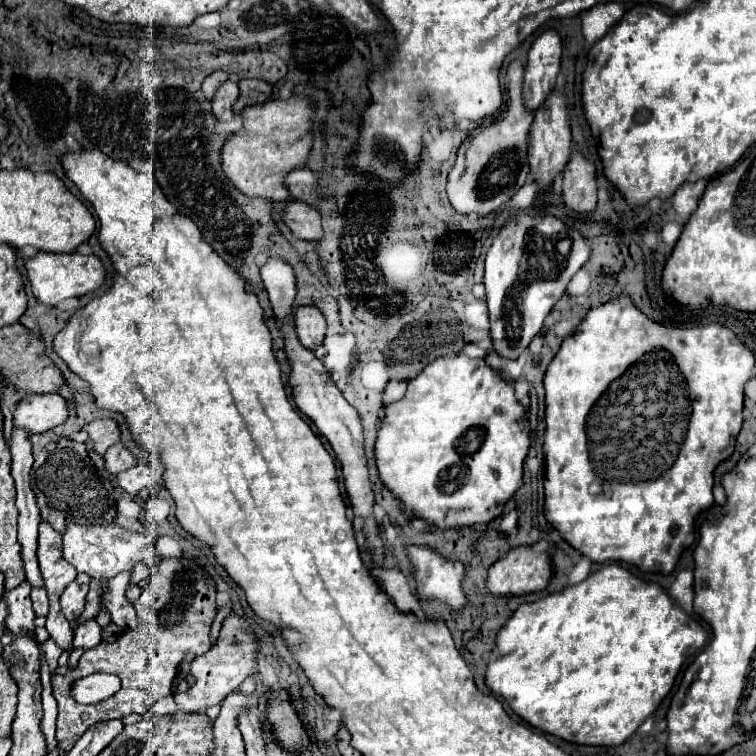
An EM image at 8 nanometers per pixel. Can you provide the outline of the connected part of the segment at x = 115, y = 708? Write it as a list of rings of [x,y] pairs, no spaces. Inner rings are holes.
[[[164,559],[158,573],[142,589],[134,609],[140,619],[140,629],[120,633],[120,643],[100,643],[84,651],[74,671],[68,675],[52,675],[52,695],[58,701],[56,739],[60,747],[74,747],[80,735],[94,723],[108,719],[122,719],[128,713],[144,715],[162,697],[172,695],[172,683],[178,673],[182,655],[192,651],[204,655],[210,649],[210,625],[216,615],[216,591],[206,587],[204,571],[194,559]],[[90,673],[112,673],[120,677],[122,687],[116,695],[96,703],[80,705],[72,699],[70,689],[76,679]]]

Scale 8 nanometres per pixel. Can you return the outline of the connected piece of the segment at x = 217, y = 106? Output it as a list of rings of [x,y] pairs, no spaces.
[[[226,81],[218,87],[214,101],[212,101],[212,115],[216,121],[224,121],[226,117],[232,117],[232,103],[238,97],[238,85],[236,81]]]

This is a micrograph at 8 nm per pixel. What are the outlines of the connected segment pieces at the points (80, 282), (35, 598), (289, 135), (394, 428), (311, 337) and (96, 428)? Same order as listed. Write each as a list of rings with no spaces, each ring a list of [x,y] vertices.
[[[38,253],[30,257],[24,267],[34,297],[44,305],[58,305],[68,297],[82,297],[98,289],[104,283],[106,275],[106,269],[98,257],[78,253]]]
[[[32,587],[30,597],[32,597],[32,607],[34,607],[36,615],[38,617],[40,615],[46,617],[46,613],[48,613],[48,595],[46,595],[46,589],[44,587]]]
[[[306,97],[290,99],[268,99],[262,105],[244,107],[240,113],[242,127],[234,131],[222,145],[220,159],[224,175],[242,191],[246,197],[260,197],[270,201],[286,201],[288,189],[282,185],[282,177],[290,169],[304,167],[308,151],[312,147],[312,107]]]
[[[454,355],[454,357],[438,357],[436,361],[428,363],[418,377],[408,381],[408,389],[404,397],[384,409],[384,417],[382,417],[376,447],[374,447],[374,459],[376,459],[378,475],[384,487],[390,489],[394,495],[398,495],[406,503],[406,507],[410,507],[418,517],[422,517],[426,523],[434,525],[436,529],[462,529],[462,527],[472,527],[480,521],[488,523],[502,513],[508,499],[512,499],[514,493],[524,483],[522,463],[524,463],[524,457],[528,455],[528,449],[530,449],[530,431],[528,431],[526,411],[514,397],[514,385],[502,381],[498,373],[484,363],[484,359],[468,359],[466,355]]]
[[[298,307],[294,311],[294,327],[300,343],[310,351],[316,351],[326,337],[326,321],[316,307]]]
[[[100,419],[100,421],[92,421],[84,427],[84,431],[88,433],[90,441],[94,443],[94,451],[98,455],[104,455],[106,449],[114,443],[120,441],[120,429],[116,425],[114,419]]]

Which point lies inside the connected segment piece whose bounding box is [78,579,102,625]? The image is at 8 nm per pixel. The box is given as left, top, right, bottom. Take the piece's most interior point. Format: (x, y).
(93, 605)

